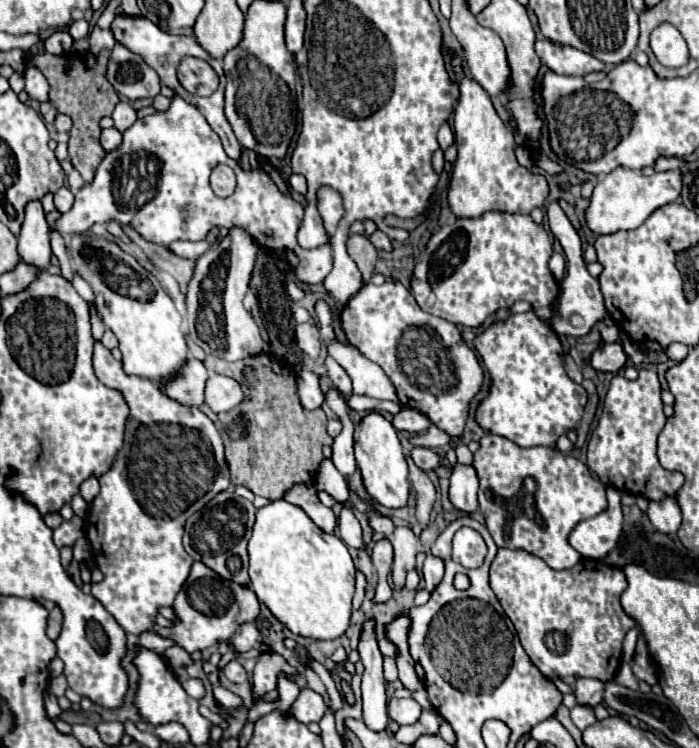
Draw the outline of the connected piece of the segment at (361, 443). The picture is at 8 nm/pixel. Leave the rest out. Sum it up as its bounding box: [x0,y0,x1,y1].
[355,411,409,507]

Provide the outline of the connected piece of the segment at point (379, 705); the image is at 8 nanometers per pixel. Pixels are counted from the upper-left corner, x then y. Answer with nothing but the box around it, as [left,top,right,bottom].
[359,621,387,731]

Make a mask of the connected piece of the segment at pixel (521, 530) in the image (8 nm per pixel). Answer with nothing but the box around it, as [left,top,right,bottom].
[473,435,607,569]

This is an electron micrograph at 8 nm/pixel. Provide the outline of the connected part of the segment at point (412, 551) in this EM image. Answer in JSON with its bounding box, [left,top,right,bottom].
[393,527,419,587]

